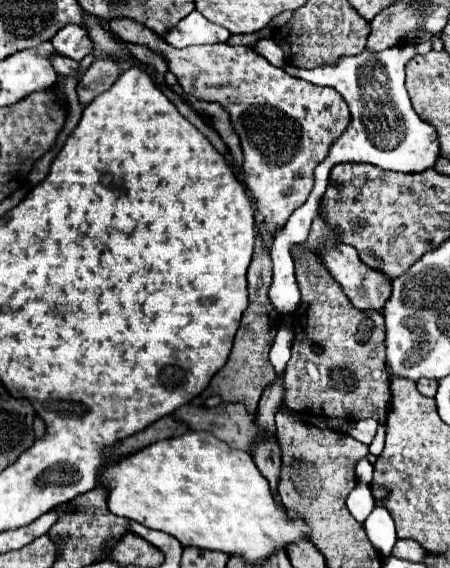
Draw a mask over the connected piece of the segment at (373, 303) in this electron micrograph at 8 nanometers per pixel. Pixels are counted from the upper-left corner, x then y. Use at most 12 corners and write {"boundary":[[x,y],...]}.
{"boundary":[[347,244],[321,258],[357,310],[383,310],[391,280]]}

